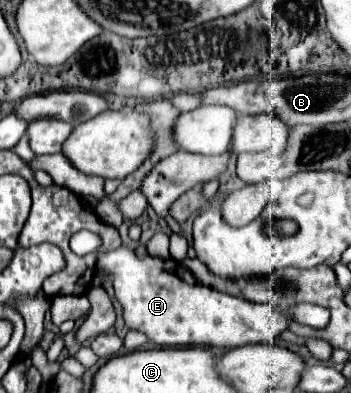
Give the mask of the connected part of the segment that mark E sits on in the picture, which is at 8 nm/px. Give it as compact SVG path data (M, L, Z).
M121 246L119 250L101 252L97 256L97 268L103 272L103 280L111 280L115 288L115 296L123 306L125 326L131 330L141 330L148 337L150 347L167 346L207 346L215 350L229 350L245 344L271 344L275 336L287 330L289 320L297 320L299 324L307 324L313 328L322 329L329 324L329 310L315 304L295 304L289 312L281 314L267 304L251 304L247 300L239 300L215 288L199 284L191 272L176 260L161 258L137 258L131 248Z

